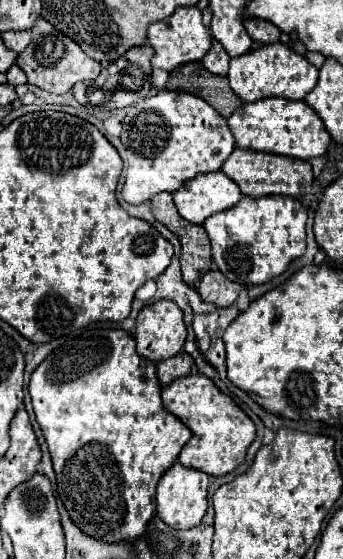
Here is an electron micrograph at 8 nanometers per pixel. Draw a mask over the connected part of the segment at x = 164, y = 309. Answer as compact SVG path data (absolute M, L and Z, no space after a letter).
M155 301L145 305L135 325L137 353L153 363L175 357L185 343L187 329L183 313L173 301Z

